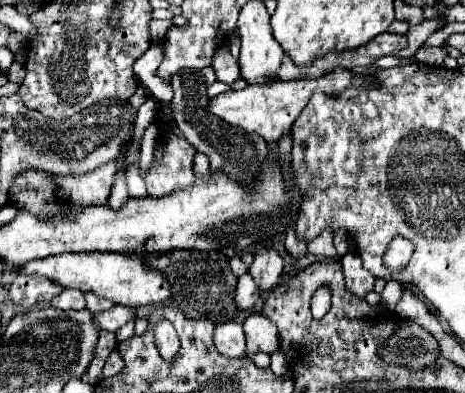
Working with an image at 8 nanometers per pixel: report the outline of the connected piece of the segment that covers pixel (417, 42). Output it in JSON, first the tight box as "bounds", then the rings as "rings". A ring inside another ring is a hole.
{"bounds":[394,21,442,57],"rings":[[[422,21],[420,25],[414,25],[406,31],[406,39],[408,39],[408,47],[402,49],[400,53],[394,53],[394,57],[414,57],[414,53],[422,47],[422,43],[436,31],[442,27],[442,21]]]}

